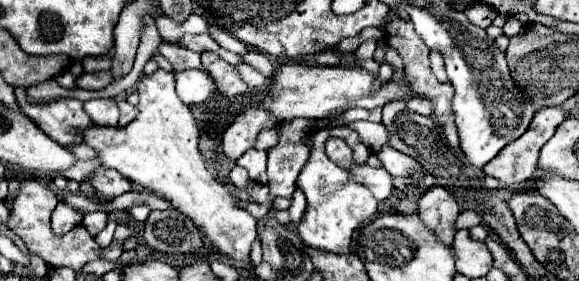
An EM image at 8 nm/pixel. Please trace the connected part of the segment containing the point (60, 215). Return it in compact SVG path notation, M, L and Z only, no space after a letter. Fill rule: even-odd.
M65 202L57 204L57 208L53 212L53 218L51 218L51 226L53 226L55 234L65 234L71 228L79 226L81 222L83 222L83 214L79 210L75 210L73 206L65 204Z

